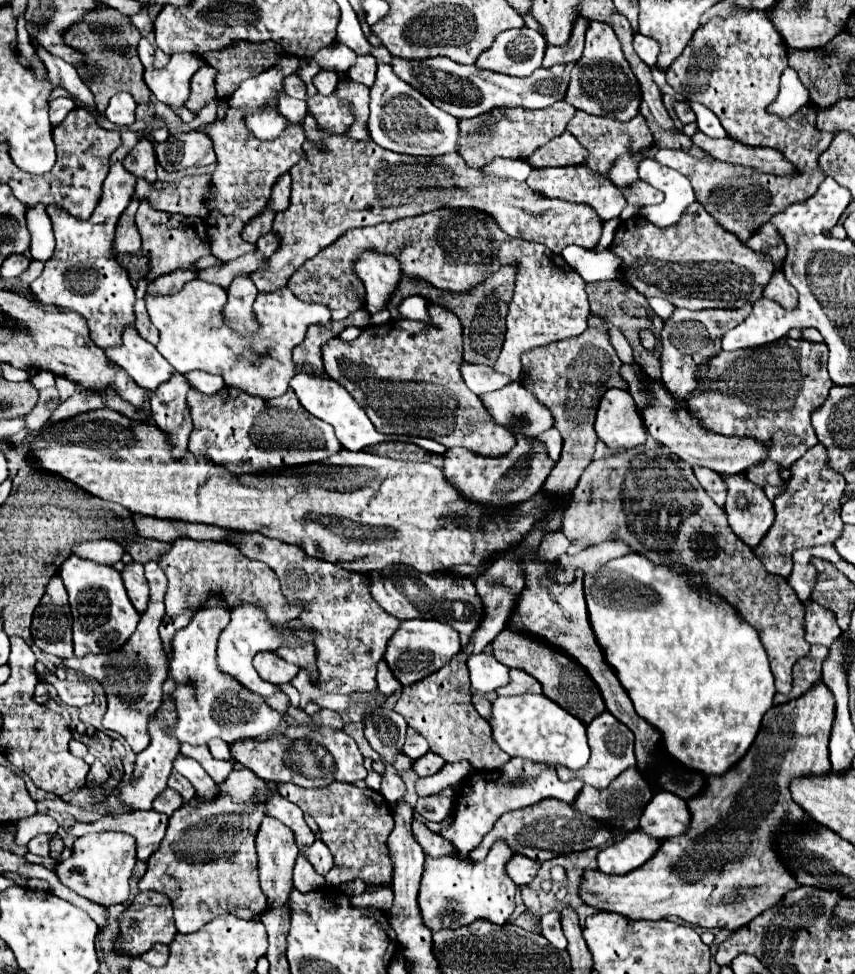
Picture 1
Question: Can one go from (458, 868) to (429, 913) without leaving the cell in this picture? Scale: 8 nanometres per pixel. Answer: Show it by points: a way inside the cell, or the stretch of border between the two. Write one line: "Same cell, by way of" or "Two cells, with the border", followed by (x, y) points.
Same cell, by way of (438, 890)

